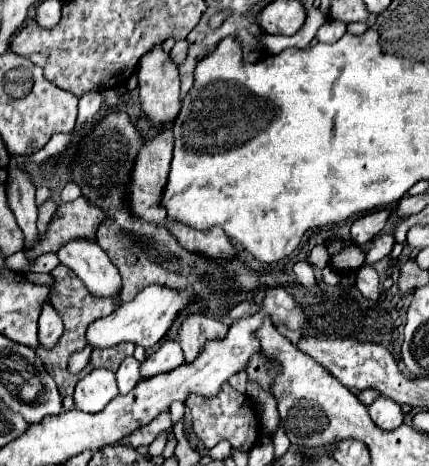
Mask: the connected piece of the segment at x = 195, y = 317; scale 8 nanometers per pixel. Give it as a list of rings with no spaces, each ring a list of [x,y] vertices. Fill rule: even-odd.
[[[189,313],[181,323],[179,339],[177,339],[183,347],[185,361],[193,361],[207,339],[225,337],[227,329],[229,327],[217,319],[209,319],[201,313]]]

